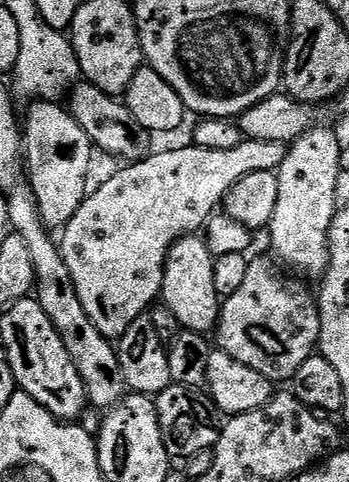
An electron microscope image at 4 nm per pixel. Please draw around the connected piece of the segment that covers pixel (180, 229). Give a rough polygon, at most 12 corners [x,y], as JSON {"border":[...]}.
{"border":[[286,143],[186,144],[126,165],[63,228],[87,316],[120,340],[170,248]]}

